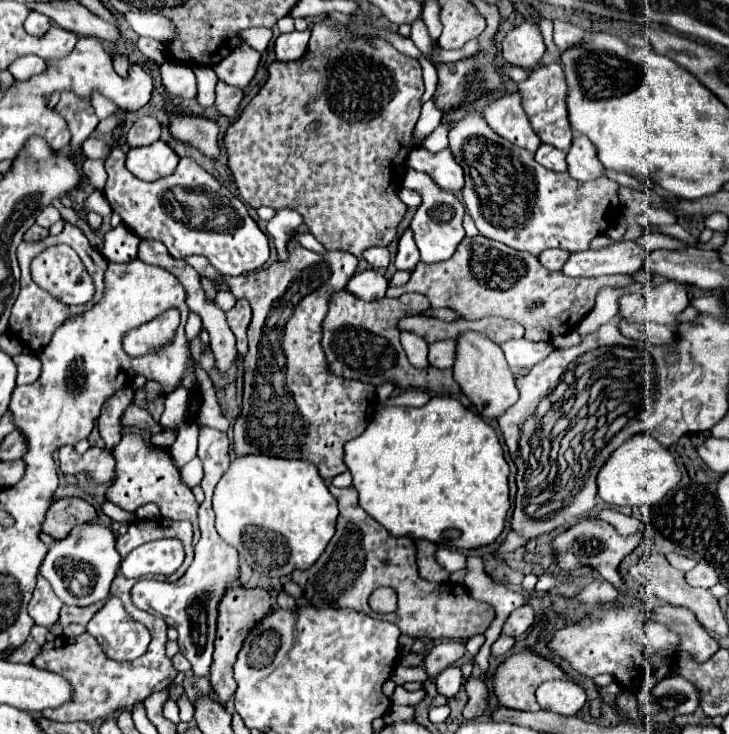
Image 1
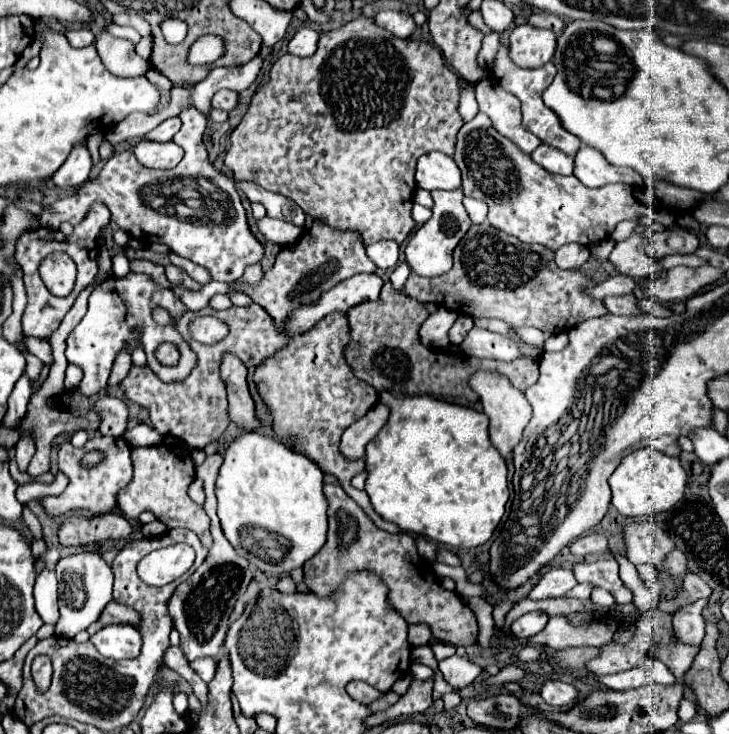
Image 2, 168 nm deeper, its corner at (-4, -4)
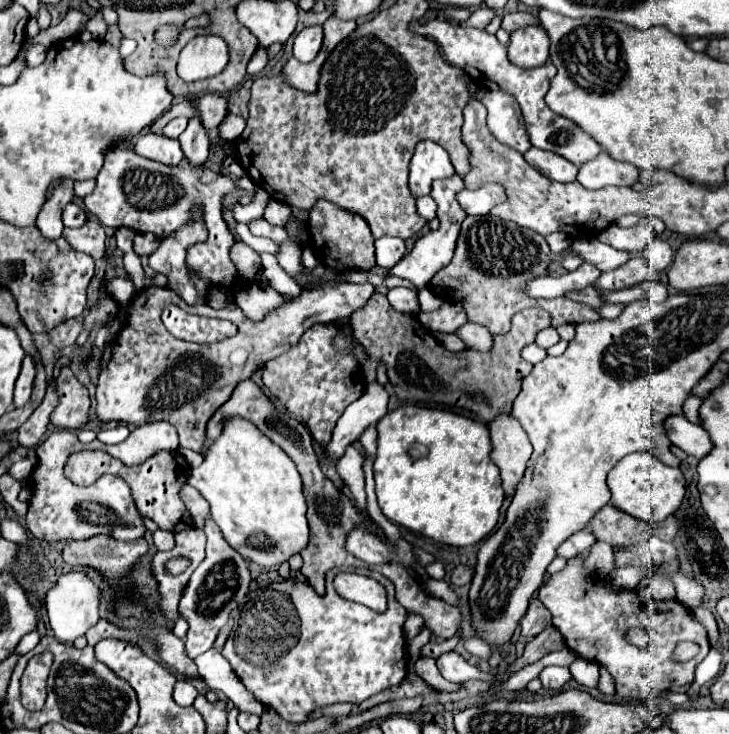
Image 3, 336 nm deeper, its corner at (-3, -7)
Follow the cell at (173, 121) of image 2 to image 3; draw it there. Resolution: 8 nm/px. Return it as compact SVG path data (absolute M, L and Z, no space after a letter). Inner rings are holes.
M173 118L165 128L163 128L163 134L167 138L177 138L185 128L187 128L187 118Z

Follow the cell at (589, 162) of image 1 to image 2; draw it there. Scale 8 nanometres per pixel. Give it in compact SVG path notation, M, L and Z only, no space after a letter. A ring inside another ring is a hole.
M582 145L574 157L574 175L586 187L604 187L618 181L628 185L644 185L644 177L640 173L636 173L634 169L610 165L598 149L588 145Z

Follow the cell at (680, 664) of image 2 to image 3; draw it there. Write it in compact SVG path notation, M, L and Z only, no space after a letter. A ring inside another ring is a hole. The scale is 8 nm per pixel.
M575 556L575 558L567 560L567 566L561 572L551 574L545 580L545 584L539 588L539 600L553 614L553 626L565 638L567 648L571 652L575 652L579 658L595 662L595 664L607 668L609 674L613 676L613 682L615 682L615 694L619 698L623 698L625 702L657 700L667 690L689 686L693 682L695 666L707 656L707 652L711 648L705 628L693 618L691 610L685 604L681 604L679 600L671 600L671 598L667 598L667 600L653 600L643 590L613 590L613 586L609 584L607 578L601 578L601 576L593 574L585 566L585 558L583 556ZM631 626L641 626L647 632L647 636L649 636L649 646L647 648L637 648L637 646L631 646L629 642L625 642L625 630L631 628ZM685 640L699 644L701 650L699 650L699 654L693 660L677 662L673 658L673 650L675 650L675 646L679 642L685 642Z

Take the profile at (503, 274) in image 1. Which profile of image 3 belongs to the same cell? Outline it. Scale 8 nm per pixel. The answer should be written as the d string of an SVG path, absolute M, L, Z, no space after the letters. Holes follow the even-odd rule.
M491 214L467 216L461 224L451 266L441 268L429 282L429 288L445 302L451 300L463 304L467 320L483 324L491 334L509 332L513 314L525 308L547 310L553 316L553 328L565 322L579 324L599 320L601 316L587 304L573 302L569 298L533 300L529 296L523 296L525 292L517 292L517 284L521 284L521 280L529 280L529 276L545 276L551 258L553 254L549 250L549 244L545 244L545 238L541 234L513 222L505 222Z

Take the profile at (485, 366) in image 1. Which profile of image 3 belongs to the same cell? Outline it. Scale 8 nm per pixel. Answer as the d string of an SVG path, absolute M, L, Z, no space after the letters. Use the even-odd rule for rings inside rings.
M499 416L489 426L493 452L491 458L501 470L501 482L507 496L513 496L523 480L527 460L531 458L531 444L525 430L513 416Z

